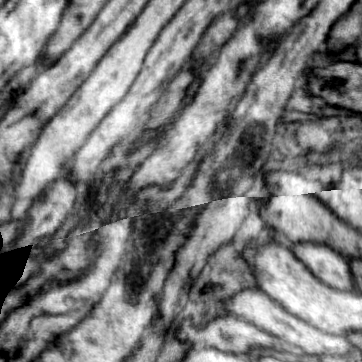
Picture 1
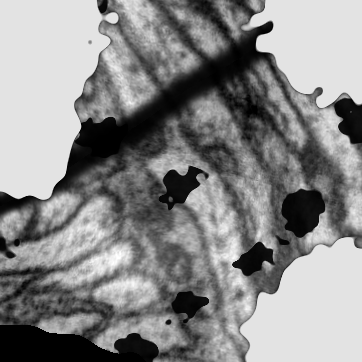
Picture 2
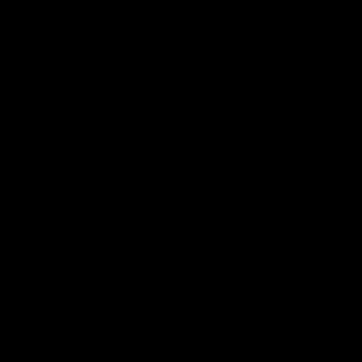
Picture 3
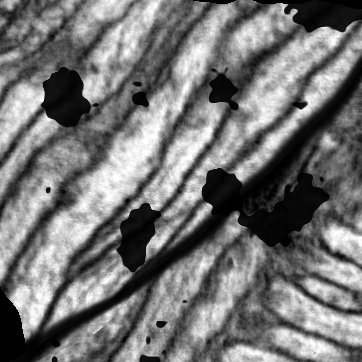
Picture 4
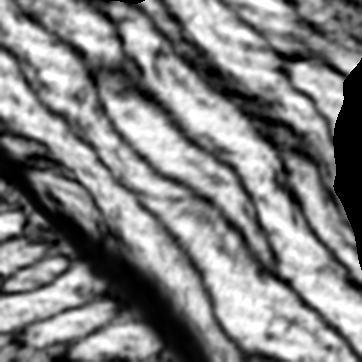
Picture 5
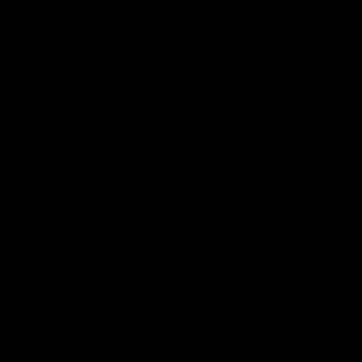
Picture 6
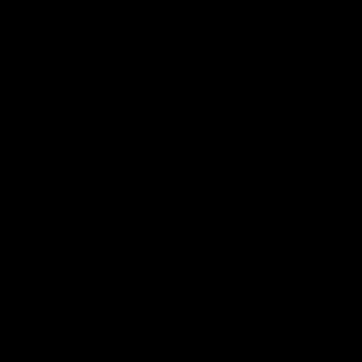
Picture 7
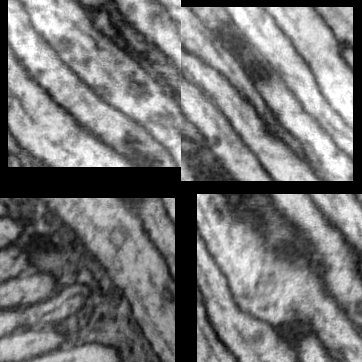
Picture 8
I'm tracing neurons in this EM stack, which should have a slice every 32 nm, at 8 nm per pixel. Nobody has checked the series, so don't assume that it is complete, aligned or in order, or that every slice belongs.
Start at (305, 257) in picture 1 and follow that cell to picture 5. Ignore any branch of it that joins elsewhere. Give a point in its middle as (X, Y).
(30, 278)

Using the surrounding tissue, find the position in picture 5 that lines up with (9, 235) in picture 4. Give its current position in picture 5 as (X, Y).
(328, 226)

